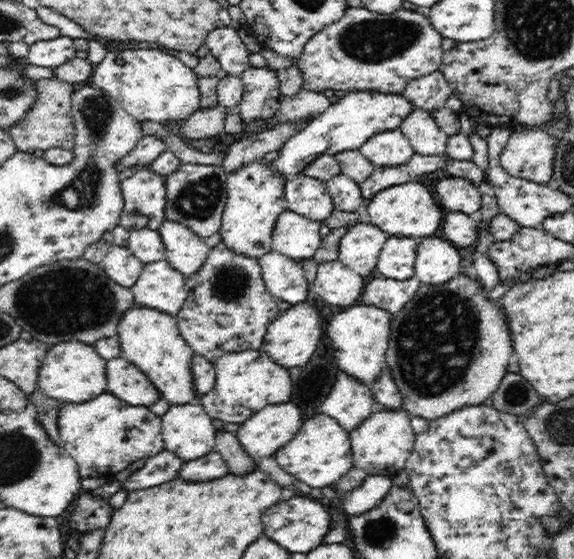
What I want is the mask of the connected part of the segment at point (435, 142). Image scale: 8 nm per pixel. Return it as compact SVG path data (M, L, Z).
M415 108L401 123L400 130L407 136L414 153L446 155L448 134L433 119L428 110Z

